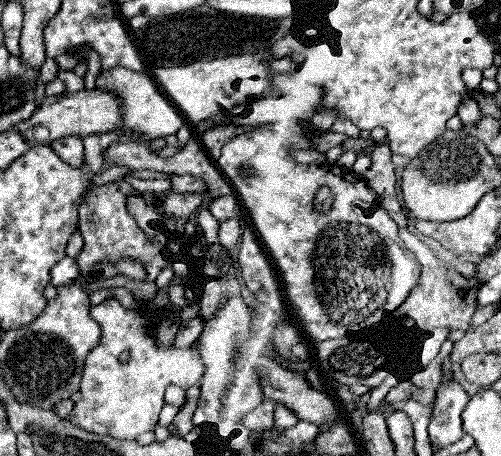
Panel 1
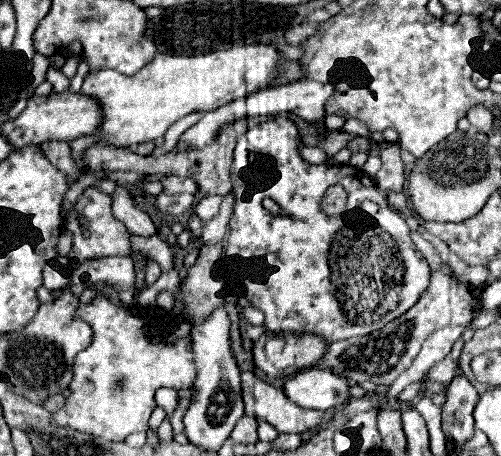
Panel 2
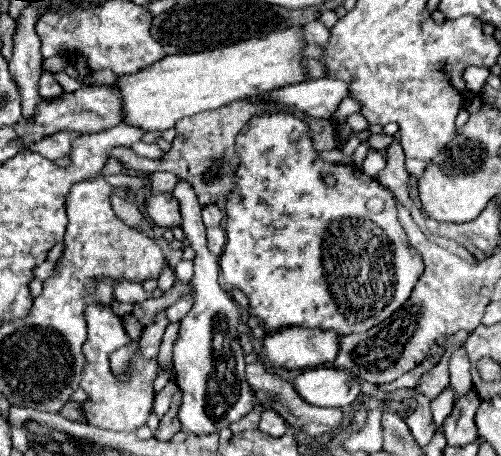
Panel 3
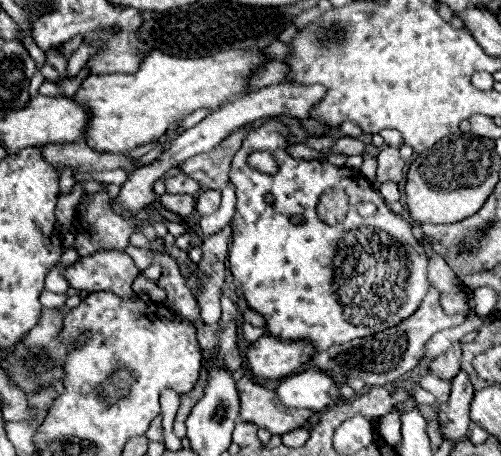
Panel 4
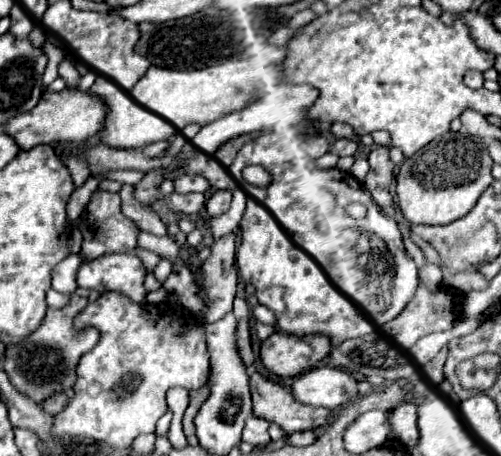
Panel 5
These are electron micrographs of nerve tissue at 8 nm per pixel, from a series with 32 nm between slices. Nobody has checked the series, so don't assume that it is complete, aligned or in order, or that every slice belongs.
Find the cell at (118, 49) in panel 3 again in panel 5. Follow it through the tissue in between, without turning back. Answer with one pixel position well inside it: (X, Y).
(104, 46)

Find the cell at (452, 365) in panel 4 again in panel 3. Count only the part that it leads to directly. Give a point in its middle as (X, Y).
(434, 383)

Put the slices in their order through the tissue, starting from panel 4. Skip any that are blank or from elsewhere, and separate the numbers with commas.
4, 5, 2, 1, 3

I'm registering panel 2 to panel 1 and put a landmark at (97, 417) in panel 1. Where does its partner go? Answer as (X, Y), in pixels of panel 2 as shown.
(91, 415)

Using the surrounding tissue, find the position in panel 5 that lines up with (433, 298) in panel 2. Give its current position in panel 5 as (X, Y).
(420, 303)

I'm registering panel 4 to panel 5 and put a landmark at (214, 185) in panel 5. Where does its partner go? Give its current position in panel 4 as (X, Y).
(204, 187)

